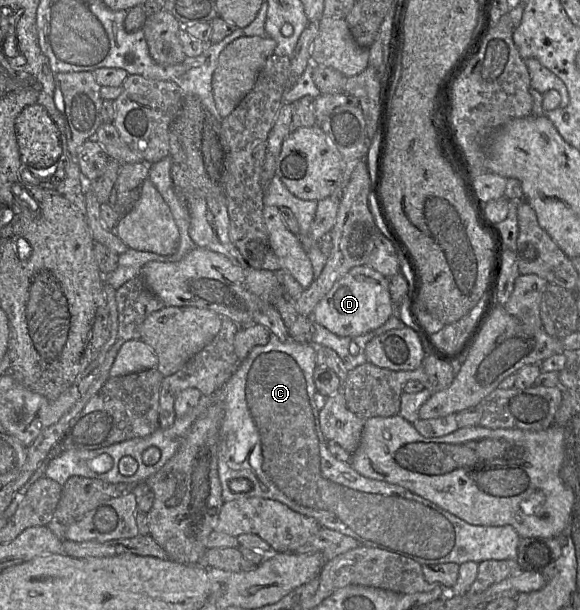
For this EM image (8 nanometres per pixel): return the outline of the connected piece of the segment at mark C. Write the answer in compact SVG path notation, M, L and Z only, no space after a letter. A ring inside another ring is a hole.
M271 334L270 340L266 345L254 347L250 351L249 355L237 364L230 378L221 389L219 389L212 395L203 395L197 405L192 408L185 416L176 418L170 428L162 429L158 427L153 433L146 437L133 438L96 450L64 451L49 460L44 475L49 479L58 482L61 486L64 486L67 480L72 476L94 478L112 484L125 483L129 485L137 485L141 482L145 482L150 476L157 473L175 455L175 453L182 445L184 439L187 437L190 428L194 424L195 420L211 405L213 405L217 401L221 401L225 405L225 419L222 425L222 438L219 449L219 479L222 486L222 498L224 502L251 497L261 497L264 499L277 501L287 506L292 511L314 518L323 528L338 531L344 535L356 539L361 545L393 552L404 557L413 559L421 564L456 563L460 565L468 561L475 561L477 563L480 563L484 560L491 559L517 560L520 536L512 526L482 526L469 524L462 519L456 517L455 515L449 513L448 511L440 508L429 500L426 500L399 485L362 476L351 467L350 462L347 463L339 461L331 454L328 448L328 442L324 438L323 434L320 432L319 426L317 424L319 410L317 409L314 401L314 396L317 391L313 380L313 373L315 368L317 367L316 351L317 347L313 343L304 344L291 339L282 342L275 335ZM150 447L156 447L161 452L160 460L154 465L146 465L143 461L143 453ZM127 456L135 459L138 464L138 469L136 473L132 476L123 476L119 472L119 462L123 457Z

